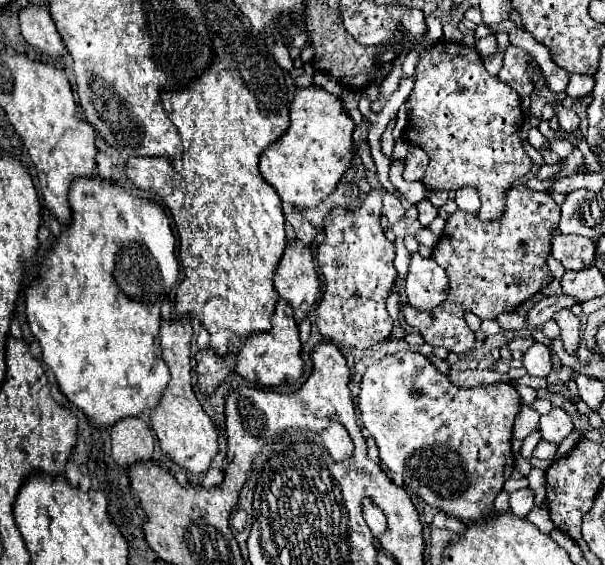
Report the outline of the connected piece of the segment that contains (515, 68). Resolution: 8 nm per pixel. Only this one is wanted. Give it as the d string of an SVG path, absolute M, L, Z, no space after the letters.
M509 45L505 49L499 79L505 79L505 83L509 87L513 87L521 97L531 95L531 91L533 91L531 75L527 75L527 65L529 65L529 55L521 47Z

